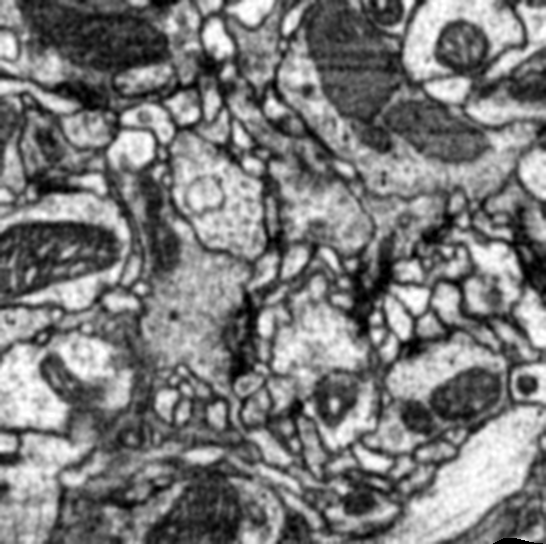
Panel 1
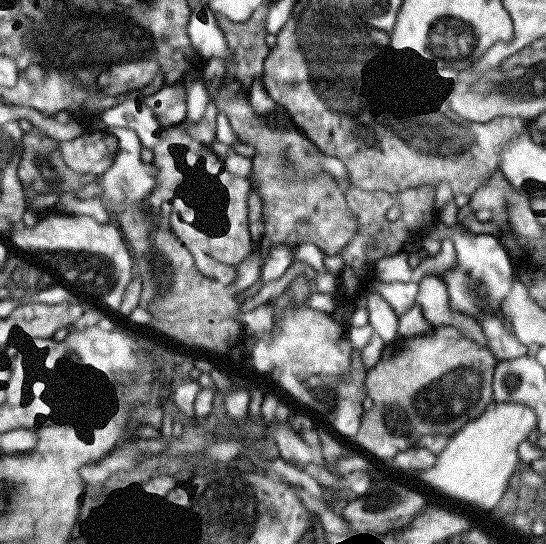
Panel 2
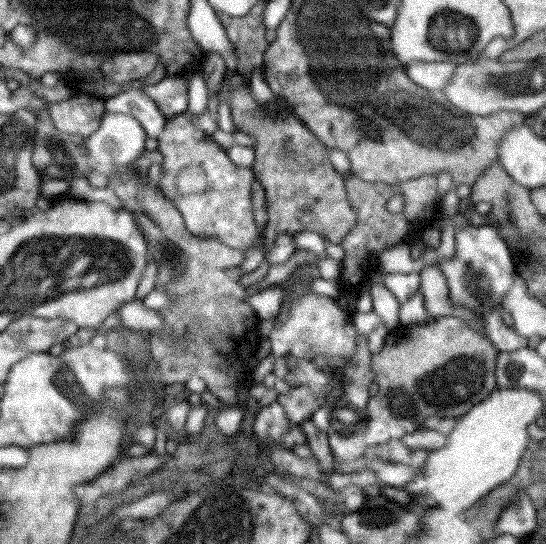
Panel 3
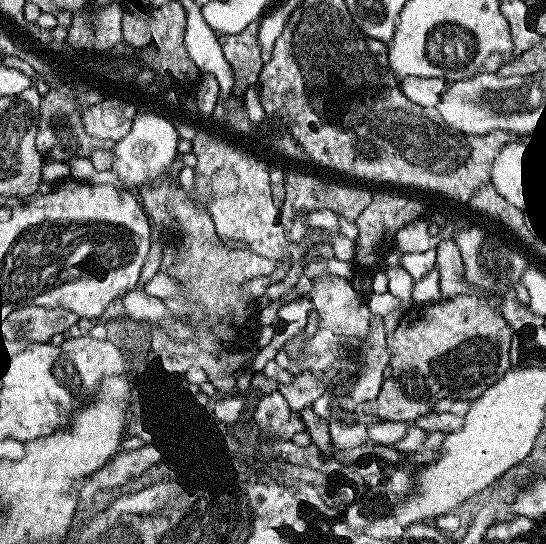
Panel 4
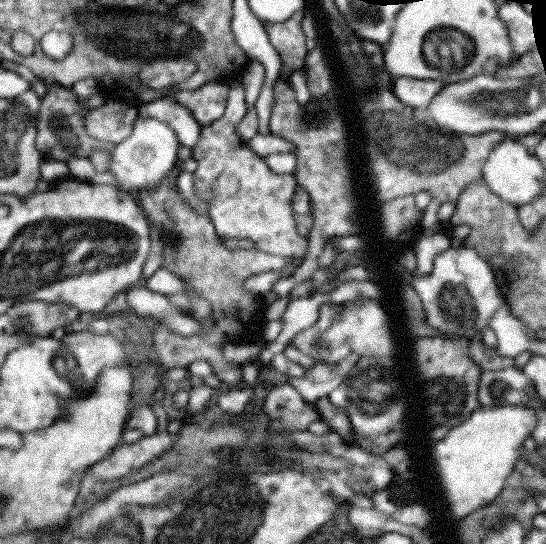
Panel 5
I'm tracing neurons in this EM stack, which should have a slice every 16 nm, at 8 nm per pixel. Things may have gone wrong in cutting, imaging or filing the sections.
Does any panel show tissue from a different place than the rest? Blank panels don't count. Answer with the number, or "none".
none

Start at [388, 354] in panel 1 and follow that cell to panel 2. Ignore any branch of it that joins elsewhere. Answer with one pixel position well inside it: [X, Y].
[372, 354]

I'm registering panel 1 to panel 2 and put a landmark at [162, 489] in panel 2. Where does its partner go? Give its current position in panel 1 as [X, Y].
[142, 494]

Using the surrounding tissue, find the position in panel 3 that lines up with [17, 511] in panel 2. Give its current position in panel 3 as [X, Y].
[11, 527]

